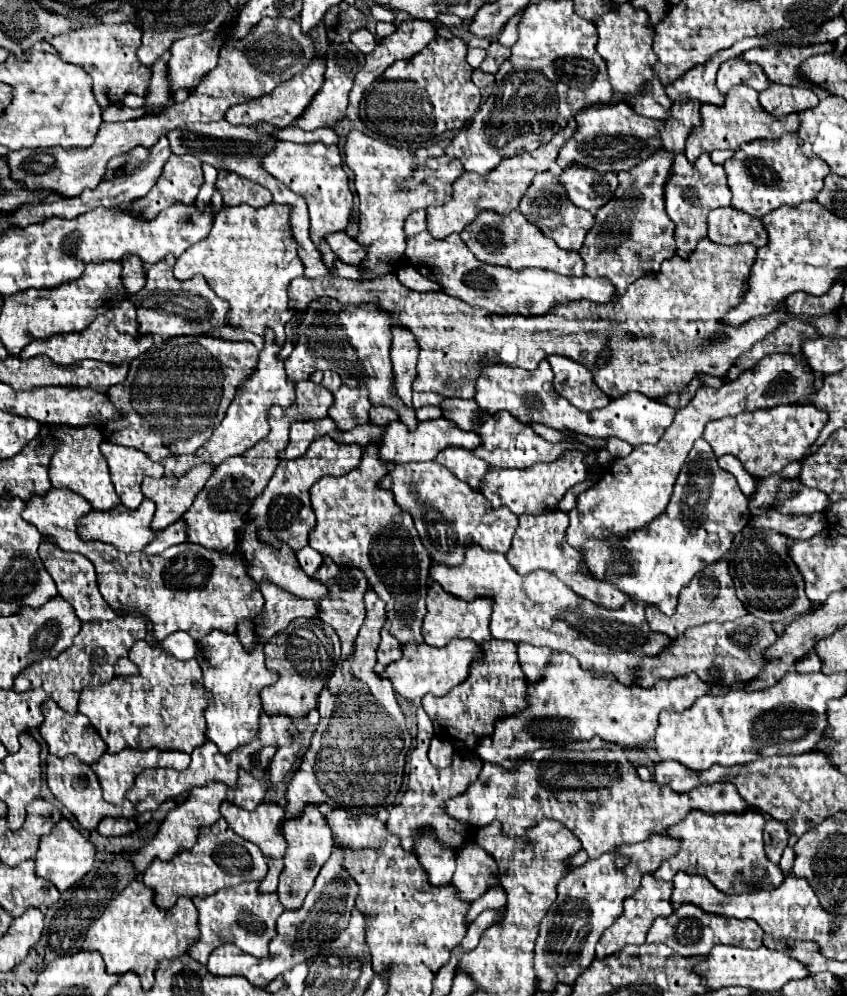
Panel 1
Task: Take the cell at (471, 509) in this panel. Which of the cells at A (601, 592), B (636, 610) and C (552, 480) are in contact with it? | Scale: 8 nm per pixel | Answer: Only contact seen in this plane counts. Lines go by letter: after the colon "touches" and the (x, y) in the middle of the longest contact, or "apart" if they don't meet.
A: touches (513, 536)
B: touches (451, 565)
C: touches (499, 506)

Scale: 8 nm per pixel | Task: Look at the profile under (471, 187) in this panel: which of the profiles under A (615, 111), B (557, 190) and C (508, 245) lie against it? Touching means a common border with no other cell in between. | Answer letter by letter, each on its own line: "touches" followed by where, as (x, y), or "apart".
A: touches (567, 140)
B: touches (529, 184)
C: touches (492, 212)

